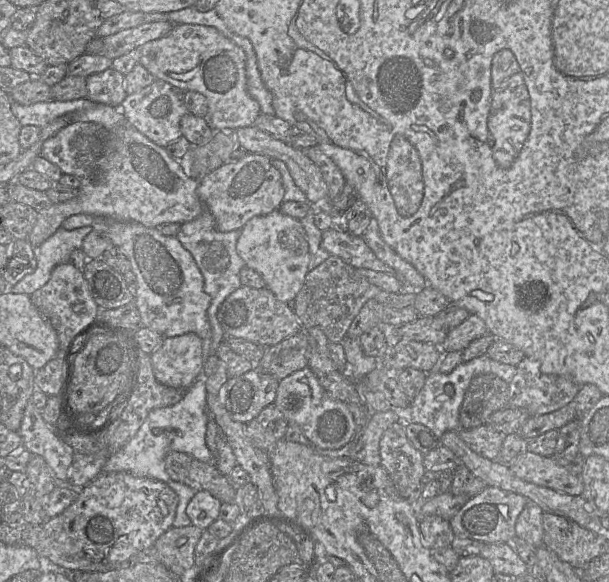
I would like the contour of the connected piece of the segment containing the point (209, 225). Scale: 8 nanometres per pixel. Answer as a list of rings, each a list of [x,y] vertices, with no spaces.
[[[204,206],[204,210],[196,219],[181,224],[176,237],[194,258],[198,268],[204,277],[204,290],[211,297],[211,304],[207,315],[211,325],[211,337],[204,341],[204,362],[208,355],[216,353],[223,339],[224,331],[218,320],[218,309],[224,300],[235,290],[240,288],[240,270],[246,265],[236,250],[241,230],[221,232],[216,227],[216,220],[210,210]]]

